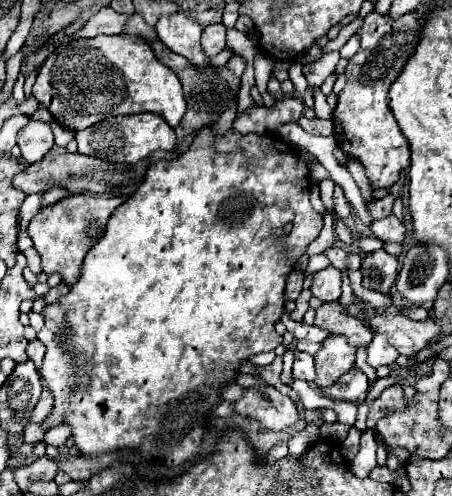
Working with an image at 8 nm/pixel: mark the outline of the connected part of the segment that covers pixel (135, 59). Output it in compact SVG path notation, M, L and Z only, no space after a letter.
M95 36L95 38L75 38L61 42L51 56L41 66L37 80L33 84L33 96L45 104L45 108L69 130L83 130L91 124L97 124L109 116L119 114L139 114L155 112L167 120L169 126L177 126L187 110L181 82L177 74L171 72L165 64L155 58L153 48L139 36Z

